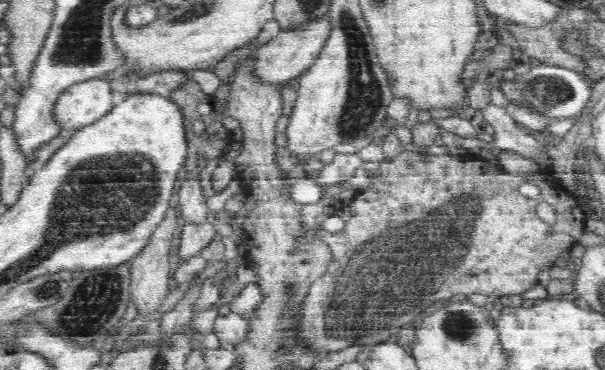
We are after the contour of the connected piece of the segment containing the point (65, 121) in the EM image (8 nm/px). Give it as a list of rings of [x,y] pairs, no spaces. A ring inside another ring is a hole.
[[[93,78],[65,89],[65,92],[62,93],[62,96],[57,99],[57,103],[54,105],[54,119],[60,125],[61,131],[69,132],[74,129],[76,132],[82,127],[99,121],[101,117],[111,111],[113,106],[110,78]]]

